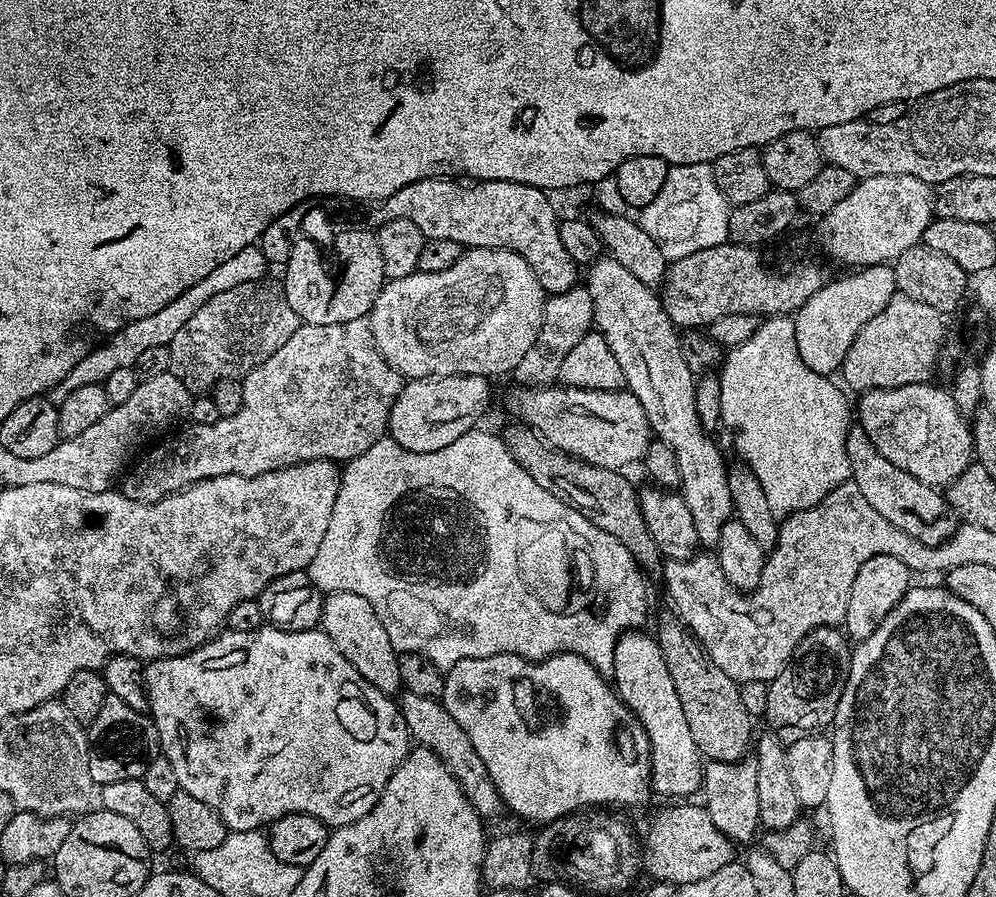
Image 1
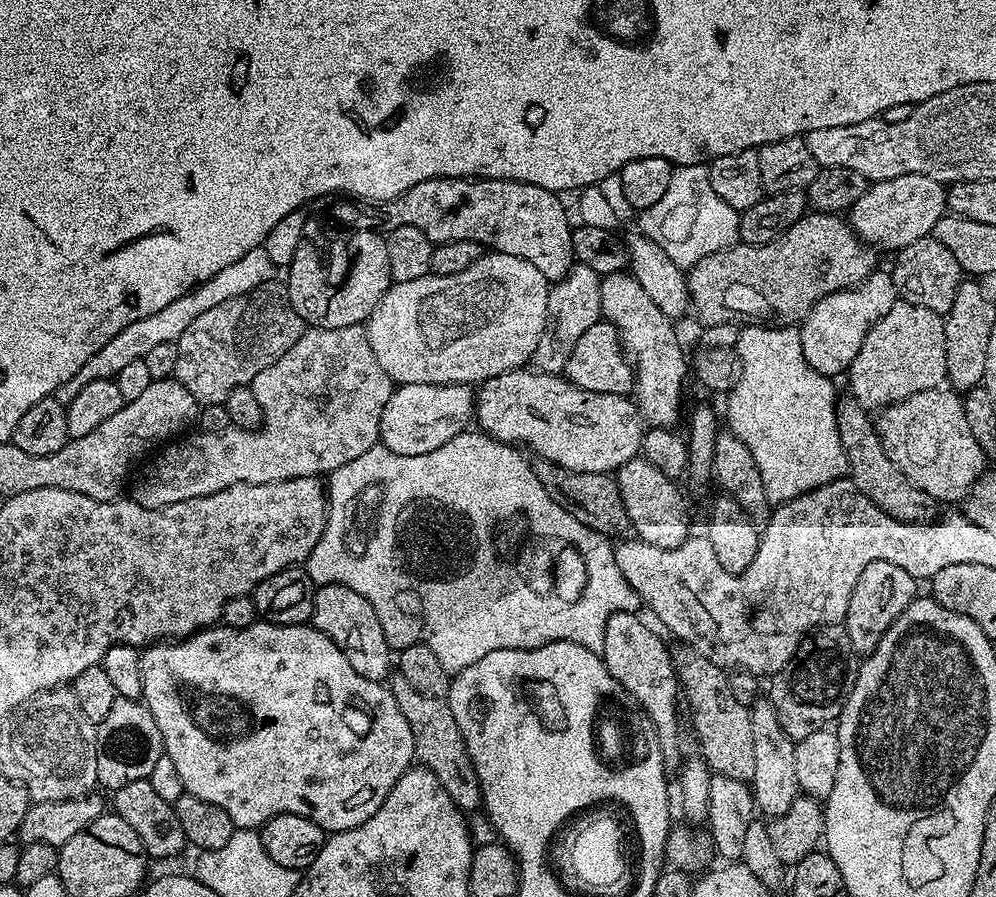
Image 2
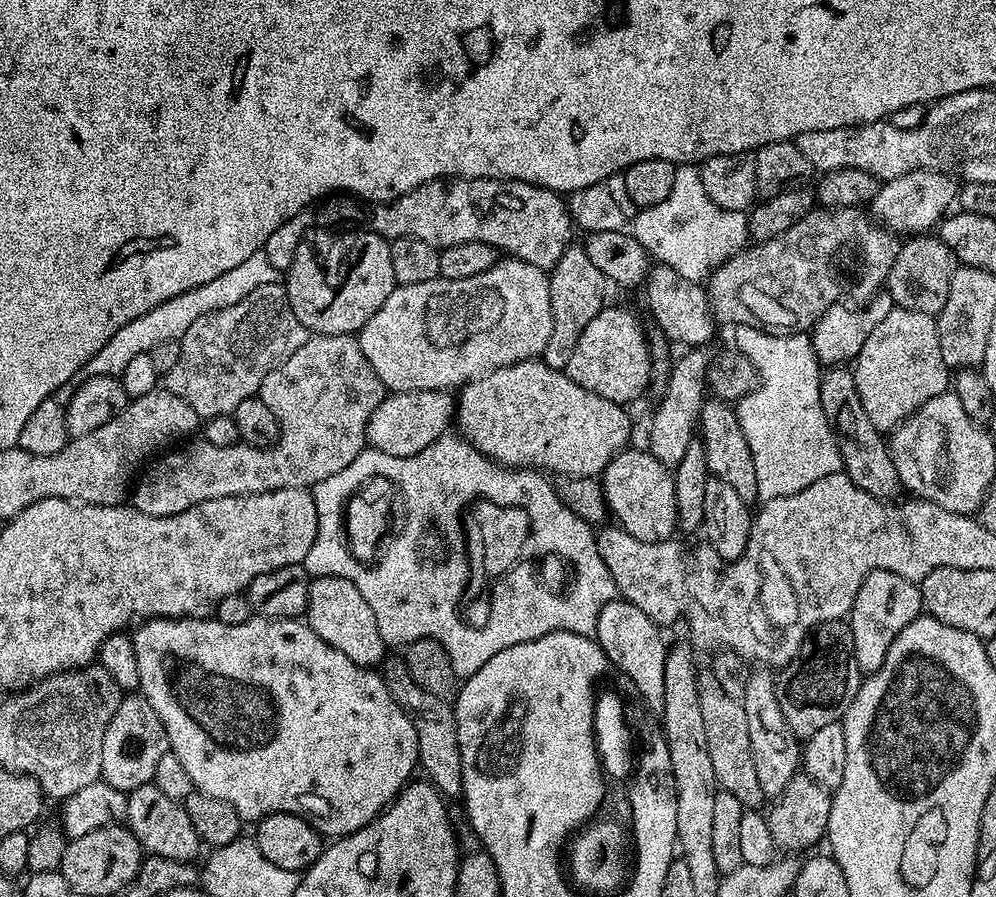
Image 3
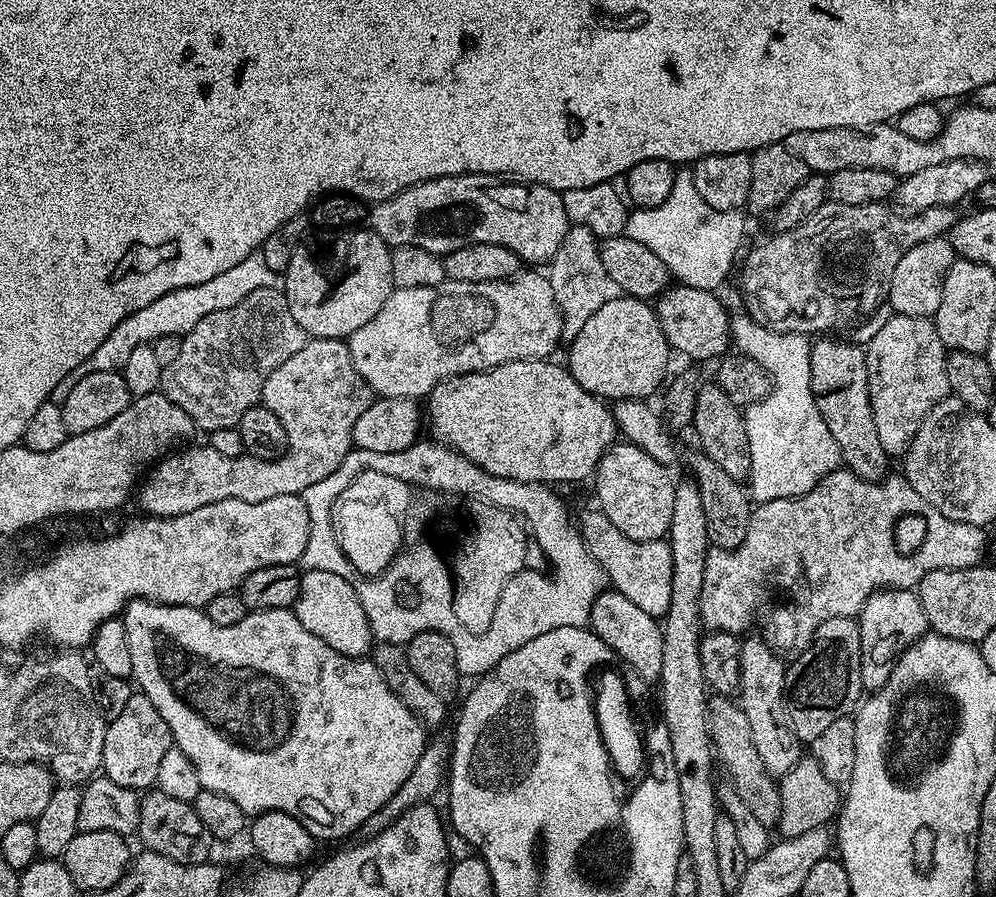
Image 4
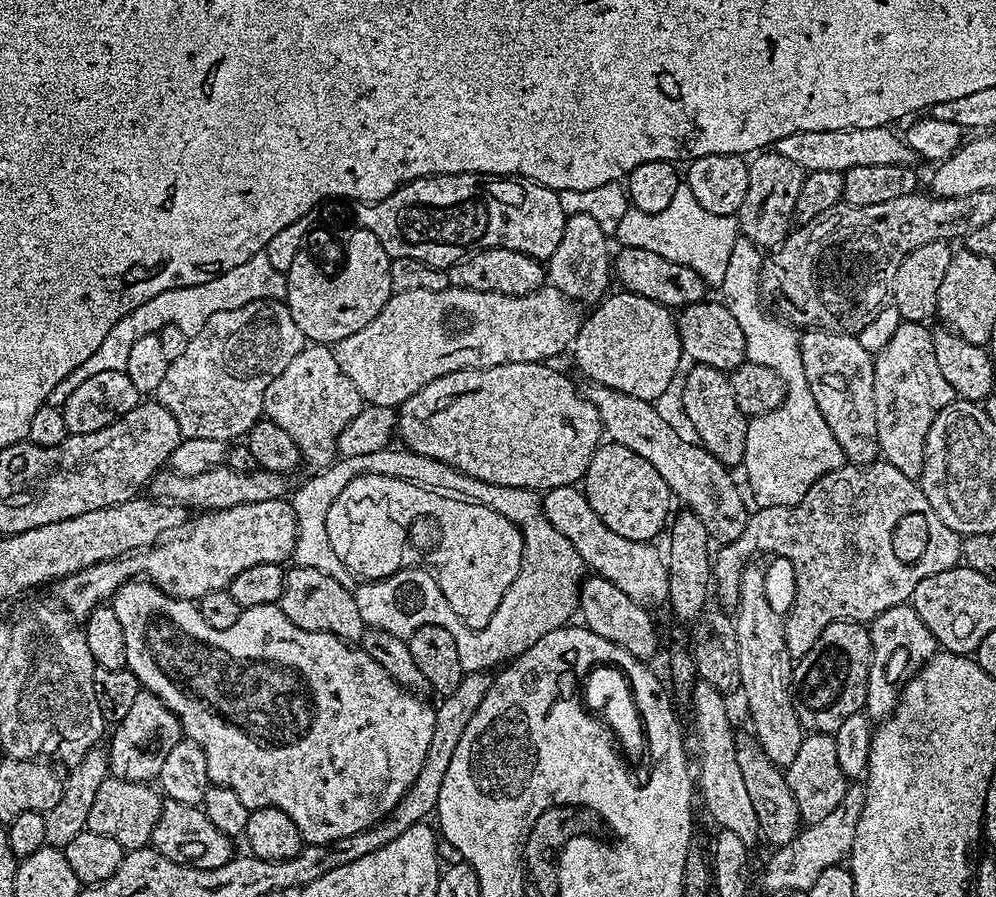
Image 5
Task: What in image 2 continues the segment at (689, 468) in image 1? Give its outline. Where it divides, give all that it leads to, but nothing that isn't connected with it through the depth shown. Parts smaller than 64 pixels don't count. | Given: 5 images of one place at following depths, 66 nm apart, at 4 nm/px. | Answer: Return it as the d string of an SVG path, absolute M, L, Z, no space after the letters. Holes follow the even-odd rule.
M615 272L601 279L600 315L615 326L617 334L620 335L620 345L624 347L634 373L634 403L645 425L671 429L679 420L681 423L680 403L684 400L684 374L686 376L689 373L690 366L686 361L686 356L684 360L680 340L676 337L675 330L672 329L675 328L673 321L662 314L662 310L658 310L658 306L654 306L654 302L647 296L646 290L642 290L642 286L638 286L638 282L633 276L624 272Z

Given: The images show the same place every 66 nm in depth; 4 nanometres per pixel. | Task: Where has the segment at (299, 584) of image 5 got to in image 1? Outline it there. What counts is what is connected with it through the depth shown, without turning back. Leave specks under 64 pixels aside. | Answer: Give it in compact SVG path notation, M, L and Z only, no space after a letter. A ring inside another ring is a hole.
M345 592L327 593L319 627L328 635L330 642L338 646L340 653L352 663L354 670L358 670L358 674L362 674L362 678L370 682L370 686L391 697L401 691L400 656L386 634L386 626L382 626L382 618L374 614L374 606L370 606L366 598Z

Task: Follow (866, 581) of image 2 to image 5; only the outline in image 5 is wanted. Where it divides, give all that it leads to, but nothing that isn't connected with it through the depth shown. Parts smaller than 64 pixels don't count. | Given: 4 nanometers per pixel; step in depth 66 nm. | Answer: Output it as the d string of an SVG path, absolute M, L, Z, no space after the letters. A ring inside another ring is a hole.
M911 603L890 606L870 621L868 628L872 643L872 657L868 663L868 681L864 708L869 721L885 720L900 701L900 690L909 676L917 672L938 651L936 639L926 630L926 622L918 618Z

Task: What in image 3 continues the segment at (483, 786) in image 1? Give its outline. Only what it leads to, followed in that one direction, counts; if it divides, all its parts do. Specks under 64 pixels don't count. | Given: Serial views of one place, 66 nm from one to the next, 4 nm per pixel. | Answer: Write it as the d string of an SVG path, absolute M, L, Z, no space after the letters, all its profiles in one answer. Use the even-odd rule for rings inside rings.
M385 655L378 671L384 679L386 690L398 702L398 706L410 718L414 726L414 734L418 734L418 750L420 751L419 767L424 768L427 779L436 791L445 798L459 797L462 793L462 774L460 773L460 751L456 741L456 714L453 705L442 698L434 698L414 682L410 670L406 666L403 655ZM396 655L396 656L392 656Z

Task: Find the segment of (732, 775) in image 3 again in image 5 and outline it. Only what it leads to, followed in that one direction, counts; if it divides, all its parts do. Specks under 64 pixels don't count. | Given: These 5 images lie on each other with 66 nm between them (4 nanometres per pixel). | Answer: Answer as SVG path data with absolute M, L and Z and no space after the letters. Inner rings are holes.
M737 735L736 737L736 757L738 767L742 770L743 784L747 793L750 794L750 803L754 805L754 814L758 818L760 835L766 841L772 843L773 849L786 846L793 838L799 834L802 821L798 804L794 802L794 794L790 794L787 775L782 774L781 769L766 758L762 746L756 741L755 735Z

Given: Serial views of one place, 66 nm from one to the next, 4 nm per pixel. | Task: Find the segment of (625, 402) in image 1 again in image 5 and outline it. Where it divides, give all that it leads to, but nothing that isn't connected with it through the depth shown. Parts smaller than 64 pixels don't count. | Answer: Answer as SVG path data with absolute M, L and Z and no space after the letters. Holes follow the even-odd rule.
M510 362L489 368L467 368L434 378L401 404L396 432L403 447L434 458L482 482L530 488L540 494L550 488L579 485L605 435L598 410L562 373L548 362Z

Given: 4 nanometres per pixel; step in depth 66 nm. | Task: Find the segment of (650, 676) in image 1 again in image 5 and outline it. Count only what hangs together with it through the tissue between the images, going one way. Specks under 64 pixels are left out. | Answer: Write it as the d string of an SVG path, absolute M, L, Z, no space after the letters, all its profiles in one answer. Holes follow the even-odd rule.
M592 574L581 583L578 616L584 619L581 620L583 627L606 638L606 642L614 642L614 646L622 646L622 650L636 660L645 662L651 661L660 644L660 636L648 612L651 611L645 605L634 602L634 598L626 598L626 594L622 594L614 582L606 582L606 578Z

